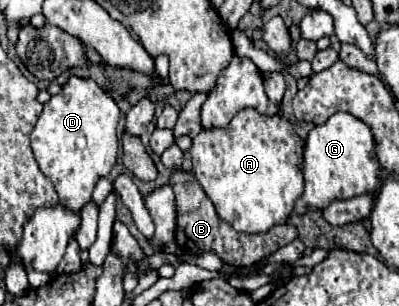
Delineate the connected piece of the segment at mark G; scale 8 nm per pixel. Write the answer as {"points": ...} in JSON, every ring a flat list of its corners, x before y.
{"points":[[336,112,326,124,312,128,304,146,304,184,304,194,294,208,296,214,304,214,306,208,322,210,332,200,376,194,380,188,380,162,370,126,348,112]]}

